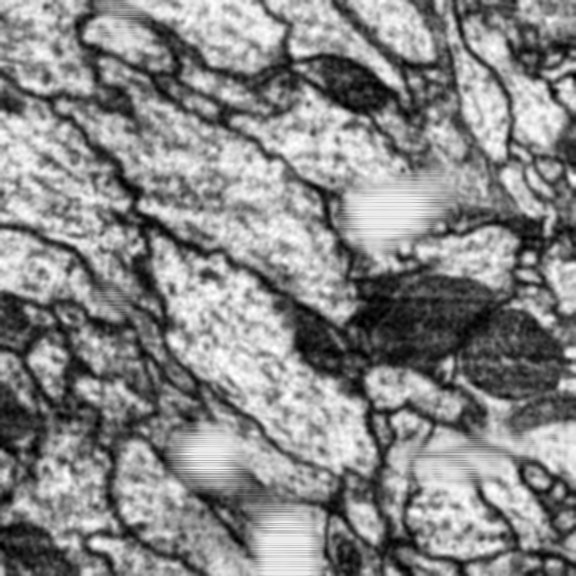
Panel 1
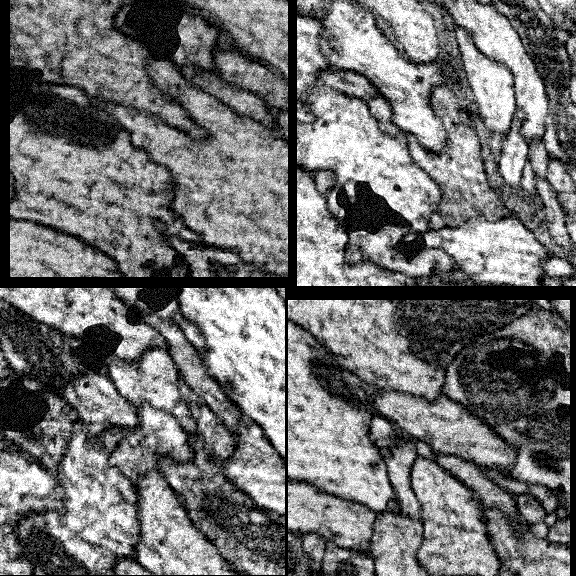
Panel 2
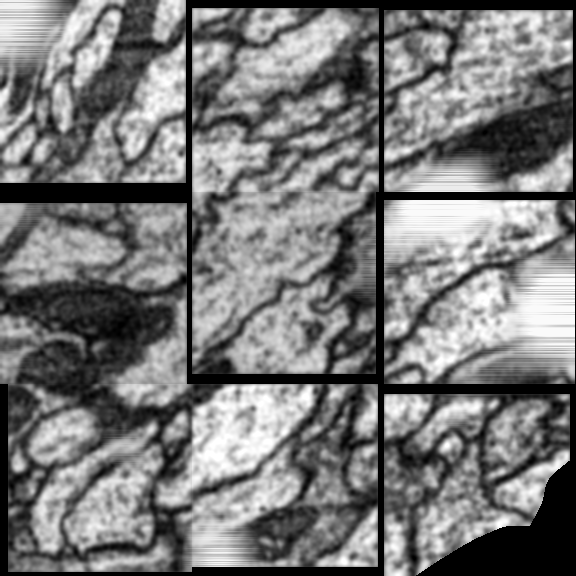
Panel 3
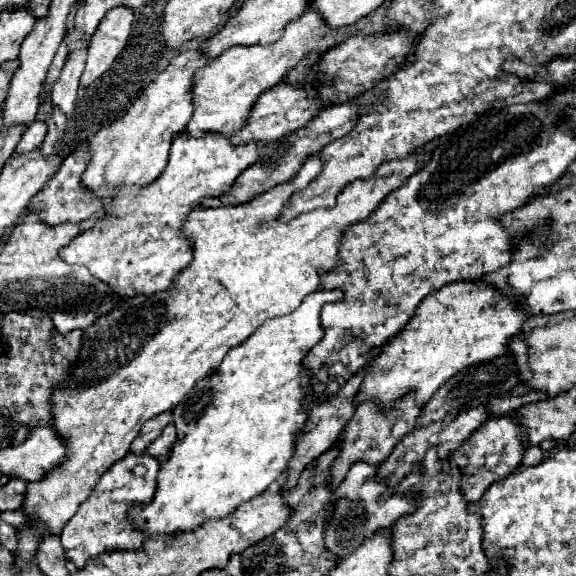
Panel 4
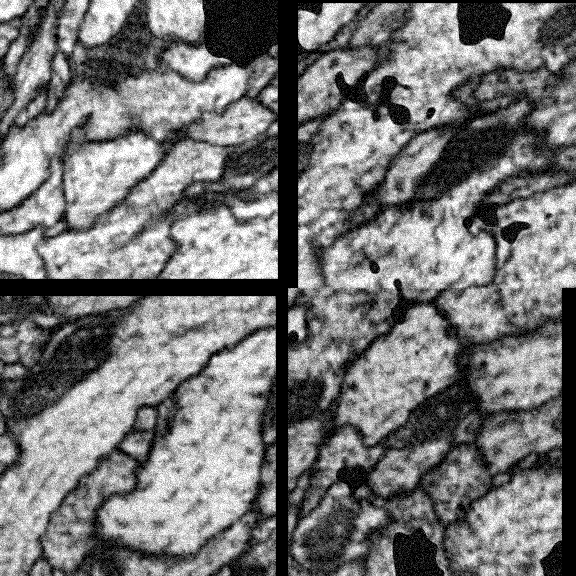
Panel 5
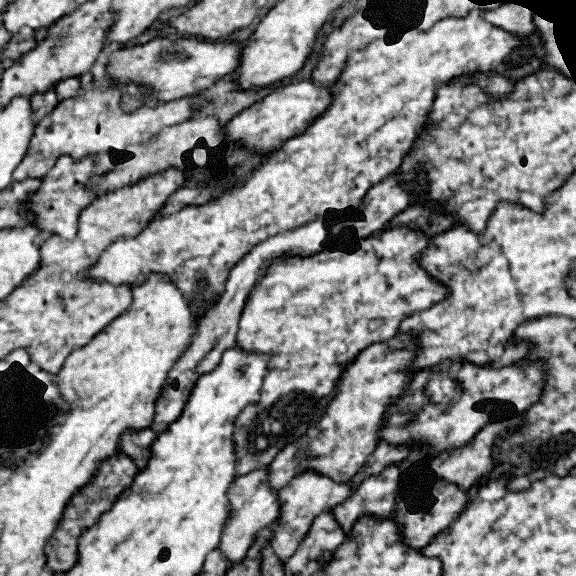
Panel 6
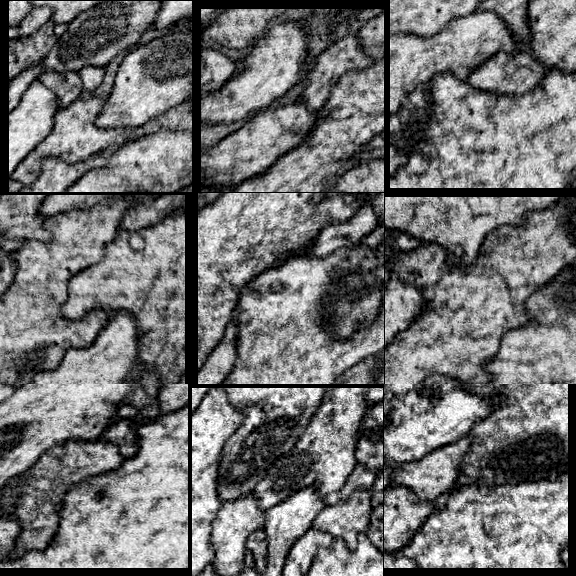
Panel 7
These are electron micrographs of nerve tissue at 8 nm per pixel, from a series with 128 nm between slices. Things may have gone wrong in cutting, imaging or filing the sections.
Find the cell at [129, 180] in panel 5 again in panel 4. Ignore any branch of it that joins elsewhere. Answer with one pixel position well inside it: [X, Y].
[135, 150]

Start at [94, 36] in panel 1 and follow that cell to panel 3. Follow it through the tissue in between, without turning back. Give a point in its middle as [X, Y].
[391, 63]

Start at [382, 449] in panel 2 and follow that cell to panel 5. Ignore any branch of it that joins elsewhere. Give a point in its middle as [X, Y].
[136, 444]

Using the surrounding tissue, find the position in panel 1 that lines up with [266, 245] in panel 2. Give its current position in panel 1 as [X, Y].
[254, 262]

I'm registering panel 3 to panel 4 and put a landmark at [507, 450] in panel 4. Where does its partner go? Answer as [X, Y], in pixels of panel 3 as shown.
[508, 449]

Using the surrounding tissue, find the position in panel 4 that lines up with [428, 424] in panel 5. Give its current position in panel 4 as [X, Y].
[439, 413]

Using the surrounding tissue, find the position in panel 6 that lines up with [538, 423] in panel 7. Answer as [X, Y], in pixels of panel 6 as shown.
[553, 423]

